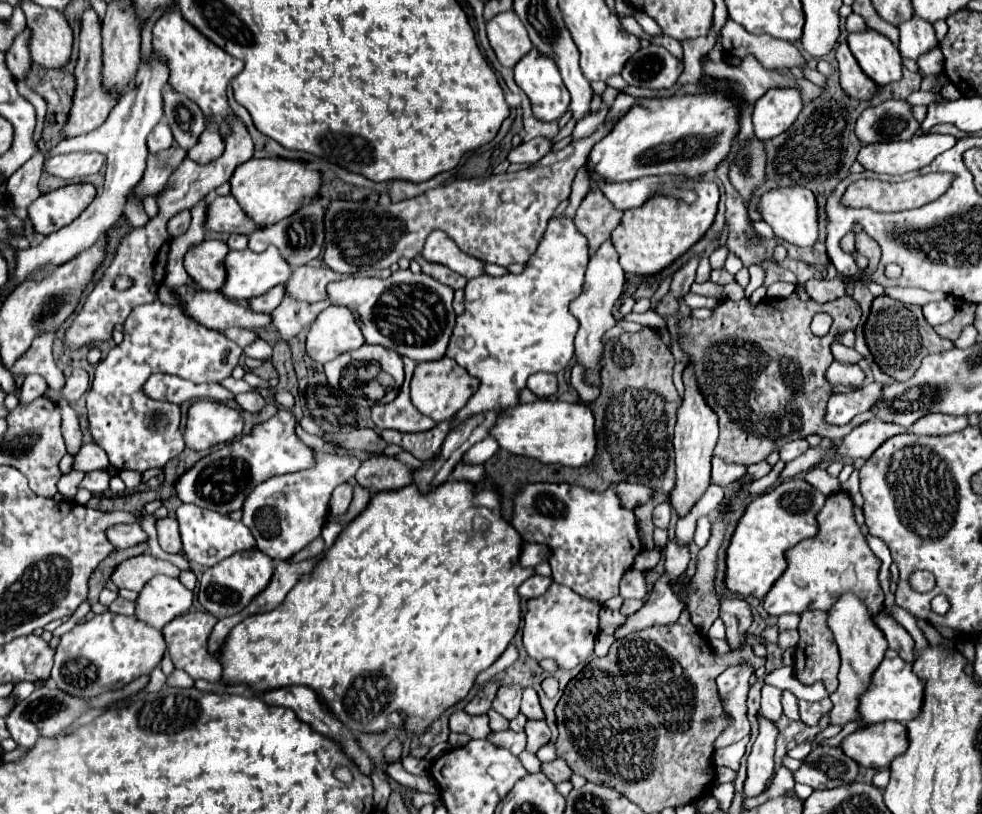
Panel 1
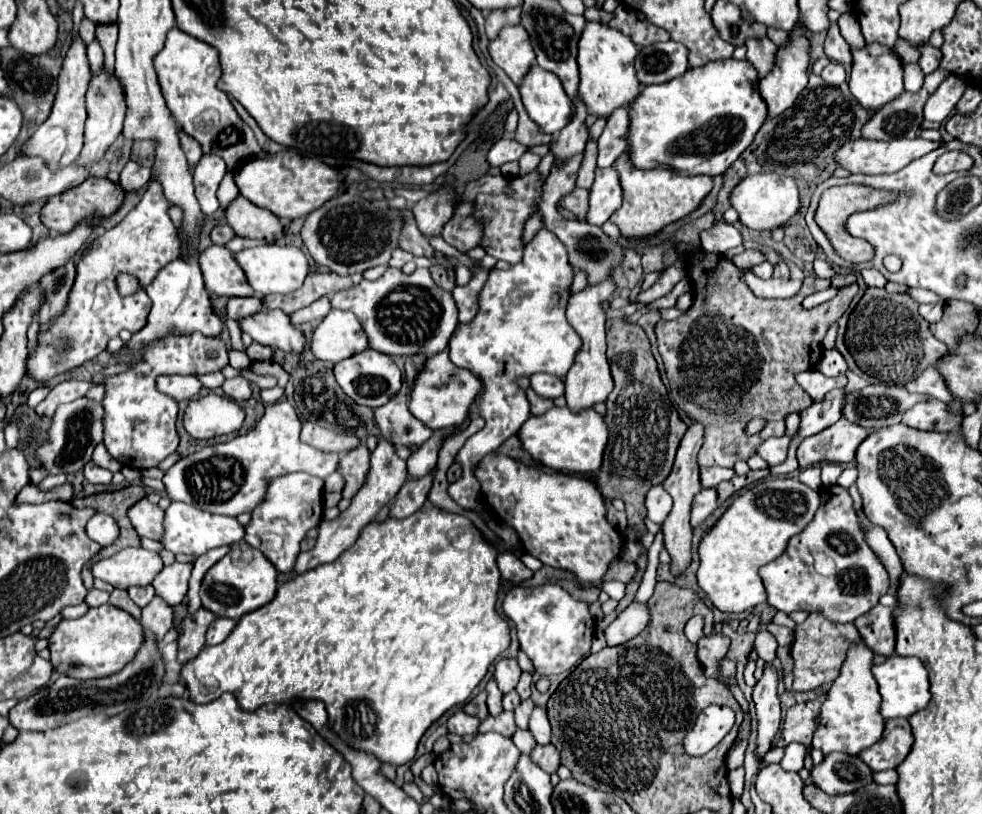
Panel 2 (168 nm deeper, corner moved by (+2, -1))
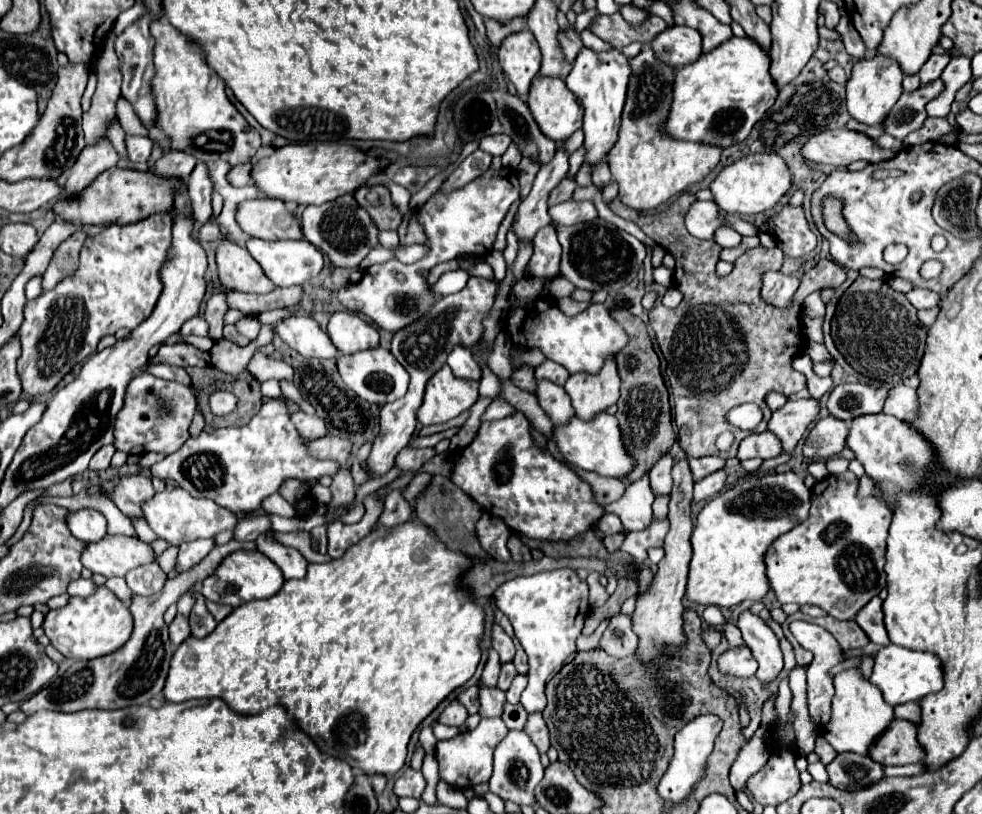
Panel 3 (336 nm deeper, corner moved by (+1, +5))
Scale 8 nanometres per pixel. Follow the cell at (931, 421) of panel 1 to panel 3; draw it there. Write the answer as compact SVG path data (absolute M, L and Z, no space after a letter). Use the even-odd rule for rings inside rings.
M905 384L895 386L889 392L889 398L885 402L885 414L891 414L895 418L901 418L905 422L913 422L919 416L919 396L915 388L909 388Z

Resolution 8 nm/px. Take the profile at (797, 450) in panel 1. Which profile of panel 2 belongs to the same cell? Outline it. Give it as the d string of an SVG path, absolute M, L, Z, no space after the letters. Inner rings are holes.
M790 436L768 438L768 440L764 440L764 444L760 444L756 454L760 458L764 458L768 462L768 466L776 466L776 464L782 464L786 460L788 444L790 444Z

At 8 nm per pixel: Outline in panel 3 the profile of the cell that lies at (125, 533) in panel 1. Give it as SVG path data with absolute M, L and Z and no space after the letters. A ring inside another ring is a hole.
M77 510L69 516L69 530L75 538L85 542L99 542L105 538L105 516L97 510Z

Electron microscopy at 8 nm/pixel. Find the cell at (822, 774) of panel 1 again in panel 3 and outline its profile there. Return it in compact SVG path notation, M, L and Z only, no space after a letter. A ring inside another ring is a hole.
M853 752L837 754L837 758L825 768L829 774L829 782L845 790L859 790L883 778L881 764L873 762L869 756L859 756Z

